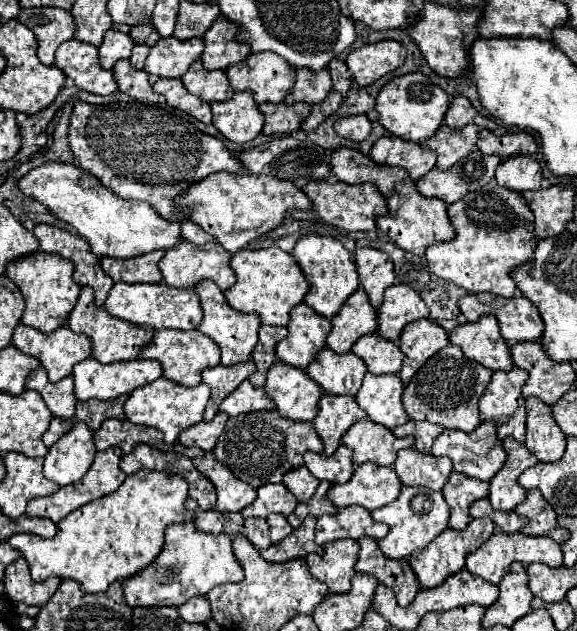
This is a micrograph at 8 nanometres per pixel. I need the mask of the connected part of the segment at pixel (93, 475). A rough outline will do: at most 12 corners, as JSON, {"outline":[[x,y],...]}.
{"outline":[[121,448],[97,452],[87,476],[31,500],[25,514],[57,524],[75,508],[115,492]]}

